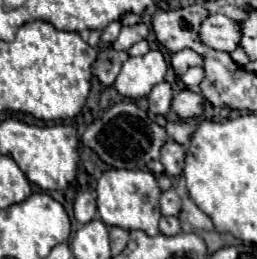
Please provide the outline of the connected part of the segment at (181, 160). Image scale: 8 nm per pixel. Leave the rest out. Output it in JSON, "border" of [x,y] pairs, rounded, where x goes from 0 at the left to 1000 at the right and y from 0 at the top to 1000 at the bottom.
{"border":[[[654,537],[654,552],[630,568],[623,622],[646,645],[654,676],[708,676],[724,629],[724,568]]]}

